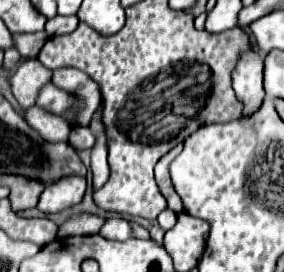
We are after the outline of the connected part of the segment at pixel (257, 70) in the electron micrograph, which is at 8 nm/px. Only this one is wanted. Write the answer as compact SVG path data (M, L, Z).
M259 51L241 55L233 71L233 89L245 105L243 115L249 115L261 105L265 91L263 91L263 57Z

